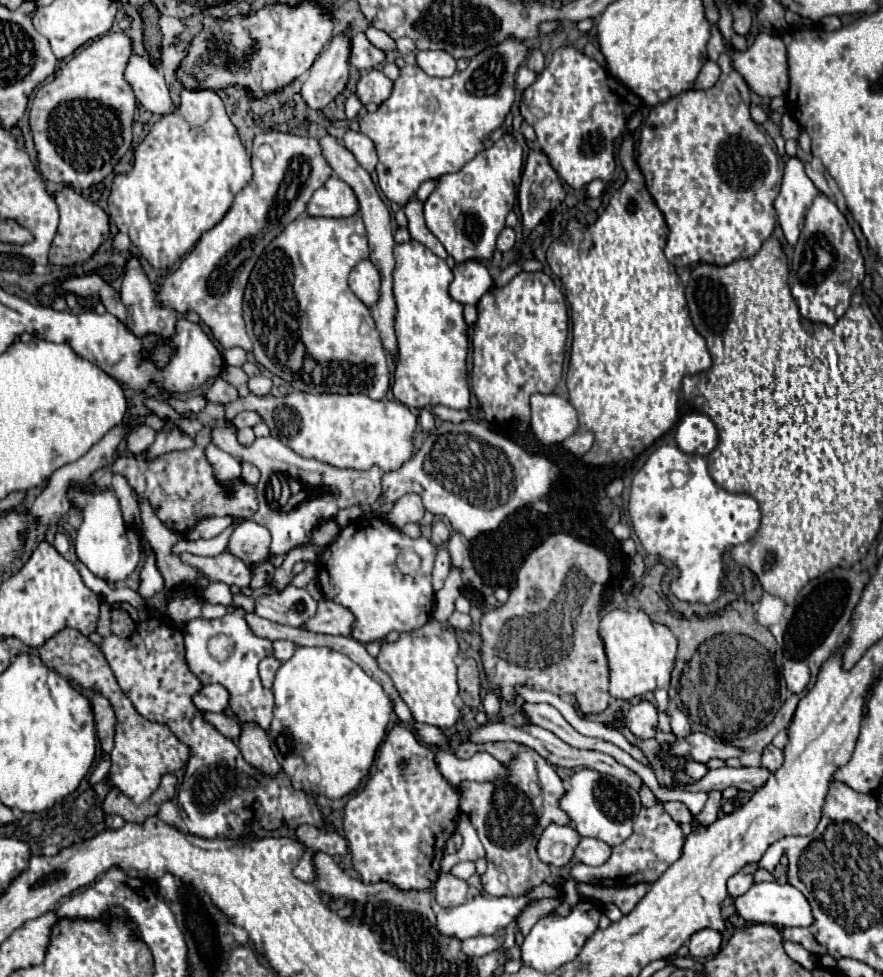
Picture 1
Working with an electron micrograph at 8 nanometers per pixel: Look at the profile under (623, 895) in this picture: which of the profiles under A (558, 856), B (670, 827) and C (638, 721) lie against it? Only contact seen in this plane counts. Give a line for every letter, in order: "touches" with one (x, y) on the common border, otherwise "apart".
A: apart
B: touches (613, 886)
C: apart

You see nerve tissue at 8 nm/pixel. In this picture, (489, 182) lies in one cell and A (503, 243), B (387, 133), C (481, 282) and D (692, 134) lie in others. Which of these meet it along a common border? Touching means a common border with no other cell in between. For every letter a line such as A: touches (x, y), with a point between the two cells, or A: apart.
A: touches (496, 239)
B: touches (461, 167)
C: touches (473, 259)
D: apart

